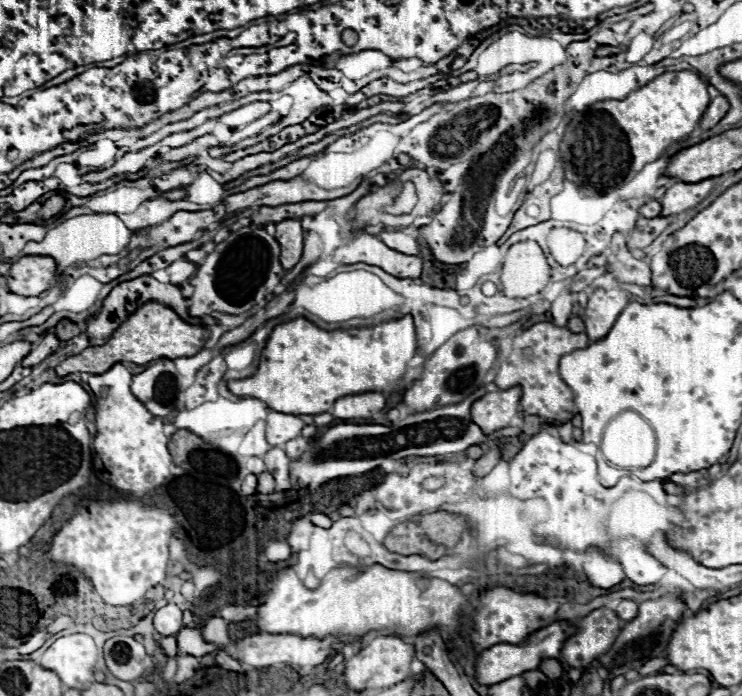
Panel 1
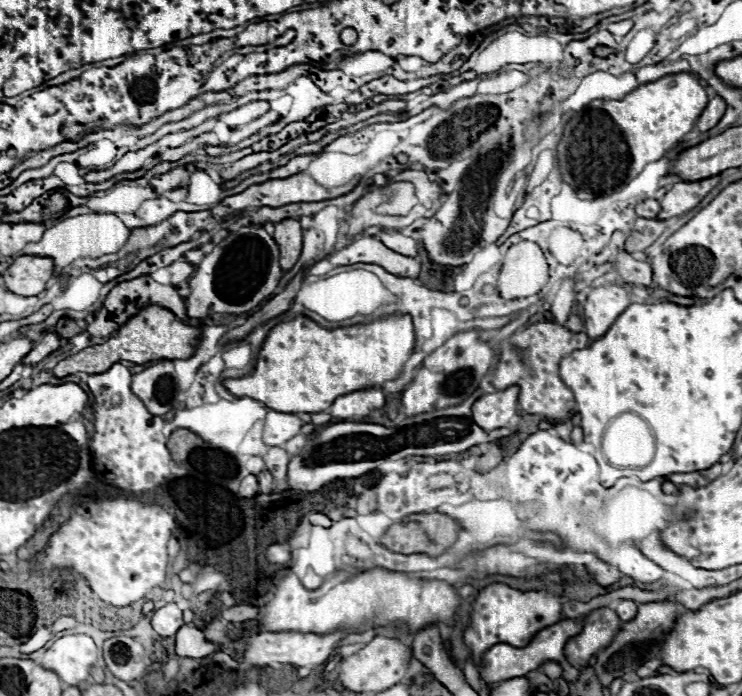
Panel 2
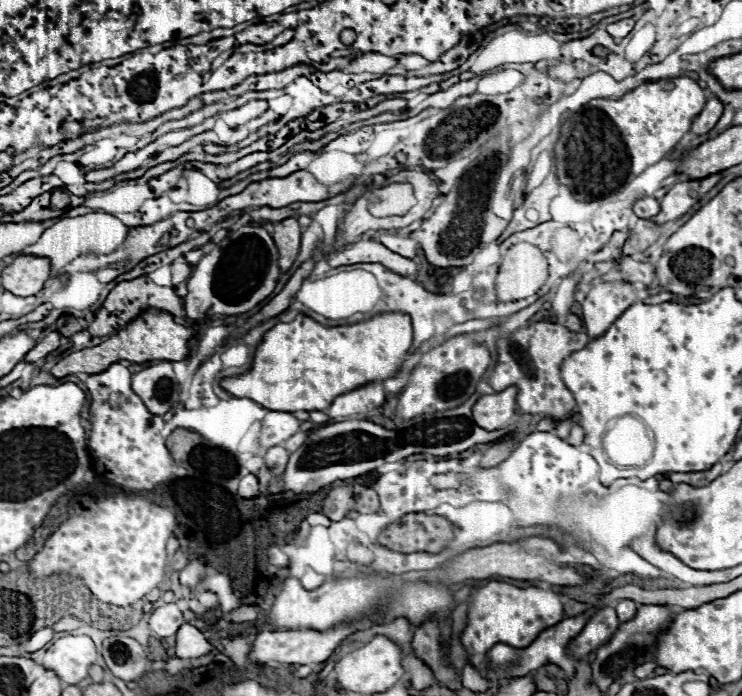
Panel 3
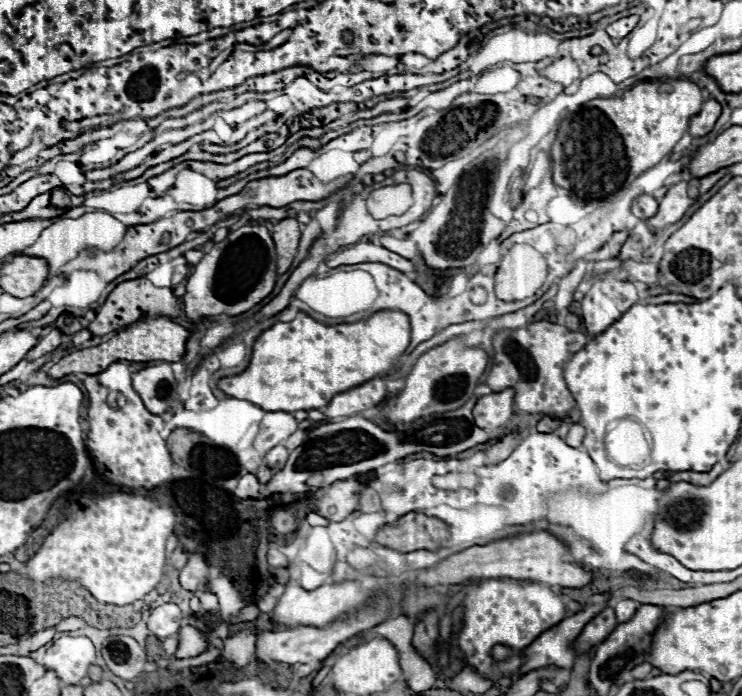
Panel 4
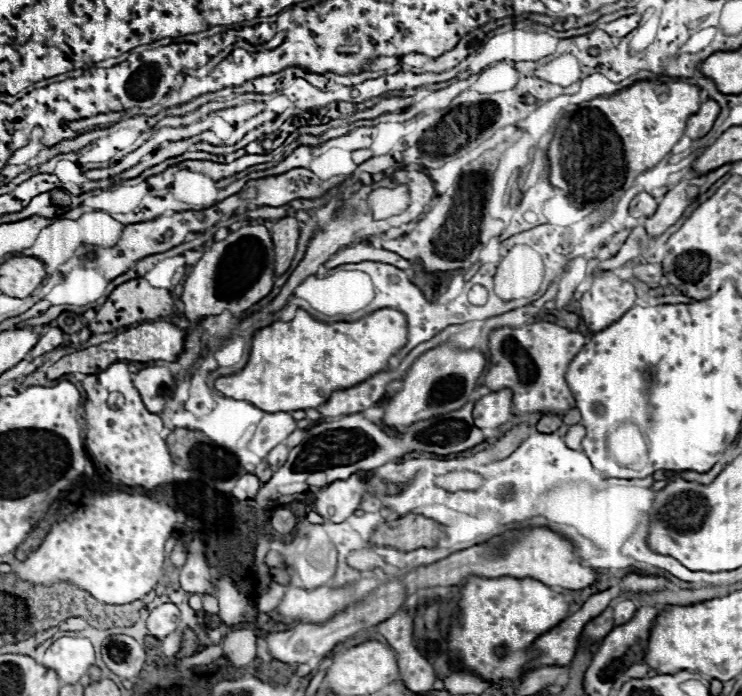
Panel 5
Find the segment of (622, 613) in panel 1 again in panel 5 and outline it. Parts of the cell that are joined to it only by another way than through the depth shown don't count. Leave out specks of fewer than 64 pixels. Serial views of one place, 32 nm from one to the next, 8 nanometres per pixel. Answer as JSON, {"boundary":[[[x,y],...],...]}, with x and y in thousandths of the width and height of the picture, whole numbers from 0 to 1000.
{"boundary":[[[838,862],[838,865],[833,865],[833,868],[827,871],[827,899],[838,899],[838,897],[844,897],[846,891],[852,891],[854,879],[857,879],[857,871],[854,871],[852,862]]]}

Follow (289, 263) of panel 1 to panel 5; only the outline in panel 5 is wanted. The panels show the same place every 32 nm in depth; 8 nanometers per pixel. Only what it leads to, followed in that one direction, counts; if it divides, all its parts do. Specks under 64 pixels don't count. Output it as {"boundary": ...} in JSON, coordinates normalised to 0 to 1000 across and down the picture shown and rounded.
{"boundary":[[[385,310],[385,313],[377,313],[369,319],[369,328],[367,328],[367,348],[369,348],[369,362],[372,362],[372,397],[383,394],[396,371],[396,362],[399,362],[399,351],[402,351],[402,339],[404,339],[404,330],[402,330],[402,316],[394,313],[394,310]]]}

